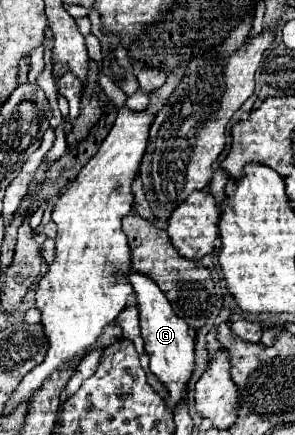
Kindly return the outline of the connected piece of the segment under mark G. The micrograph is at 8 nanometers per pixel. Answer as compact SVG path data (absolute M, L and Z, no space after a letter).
M136 270L122 274L122 278L126 278L132 284L136 298L138 298L140 330L142 330L146 354L150 356L150 370L168 388L170 398L166 402L170 404L170 408L174 408L182 400L182 390L184 390L184 386L190 380L190 374L194 370L194 338L188 334L186 322L182 322L182 318L178 318L174 314L168 298L162 294L162 290L156 286L156 282L138 274Z

